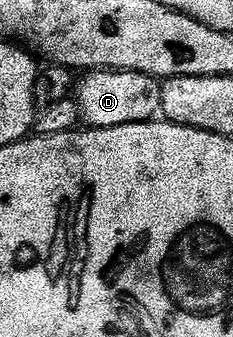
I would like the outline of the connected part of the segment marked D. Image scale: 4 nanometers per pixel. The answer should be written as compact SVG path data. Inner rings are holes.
M92 69L74 87L74 98L80 106L80 118L88 127L113 127L127 123L146 123L161 114L161 80L141 71Z

